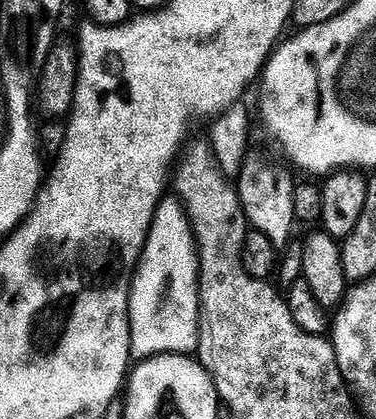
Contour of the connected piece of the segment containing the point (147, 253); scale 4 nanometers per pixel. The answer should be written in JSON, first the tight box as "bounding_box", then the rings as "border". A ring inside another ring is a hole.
{"bounding_box":[131,197,199,359],"border":[[[165,197],[151,222],[151,232],[139,266],[131,281],[131,358],[153,359],[156,355],[191,355],[199,350],[199,255],[191,220],[182,202]]]}

